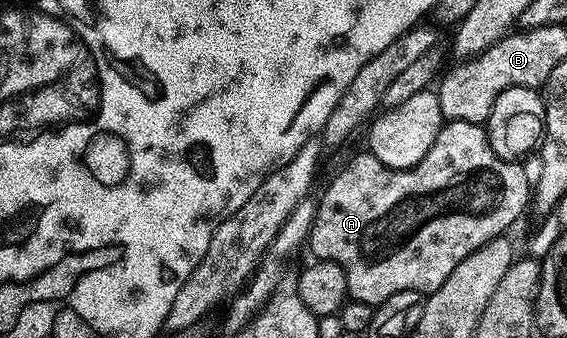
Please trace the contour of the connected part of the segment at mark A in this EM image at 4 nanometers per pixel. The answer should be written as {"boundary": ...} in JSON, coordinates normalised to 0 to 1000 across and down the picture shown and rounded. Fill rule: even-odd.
{"boundary":[[[788,358],[776,382],[772,408],[765,408],[765,432],[758,432],[758,444],[751,444],[751,467],[744,467],[744,479],[737,479],[728,497],[683,497],[674,479],[667,479],[667,467],[660,467],[654,450],[647,444],[637,450],[637,462],[624,464],[580,538],[571,583],[563,583],[554,669],[540,725],[541,743],[550,743],[549,754],[556,766],[587,769],[596,775],[596,787],[603,787],[603,799],[610,811],[614,873],[631,893],[646,893],[661,905],[681,893],[681,882],[688,882],[688,870],[709,870],[709,858],[730,858],[750,870],[772,858],[772,846],[780,846],[780,834],[787,834],[787,822],[794,822],[801,787],[808,787],[808,775],[815,775],[815,763],[836,751],[836,740],[843,740],[873,698],[891,695],[898,683],[894,675],[922,633],[924,612],[931,604],[935,547],[928,533],[928,515],[922,512],[921,482],[878,467],[864,432],[859,388],[836,361]]]}

